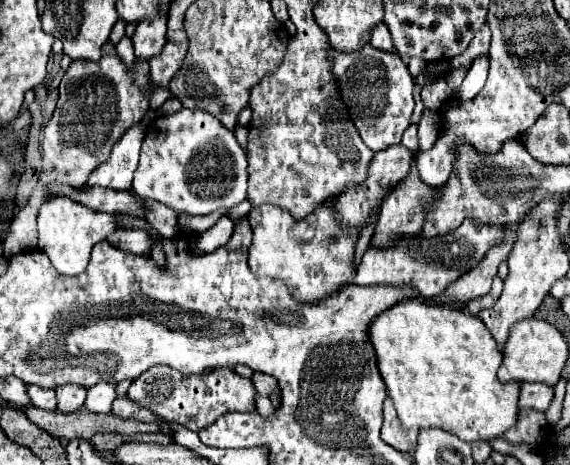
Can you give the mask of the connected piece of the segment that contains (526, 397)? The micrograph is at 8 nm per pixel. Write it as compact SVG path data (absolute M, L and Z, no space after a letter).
M522 383L520 407L546 411L554 399L554 387L546 383Z

